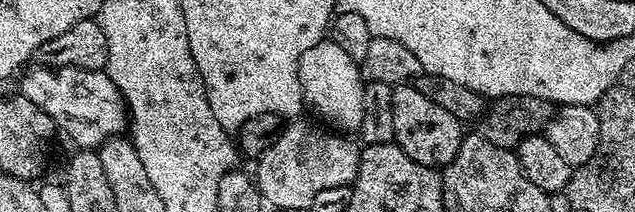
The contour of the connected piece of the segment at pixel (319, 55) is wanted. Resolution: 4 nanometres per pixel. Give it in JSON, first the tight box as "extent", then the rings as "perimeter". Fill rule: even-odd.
{"extent":[299,38,365,132],"perimeter":[[[326,38],[316,43],[307,50],[300,58],[299,76],[302,101],[323,120],[324,125],[337,132],[348,132],[347,130],[358,131],[363,120],[363,88],[365,81],[361,77],[361,70],[358,61],[351,58],[349,54],[332,39]]]}

